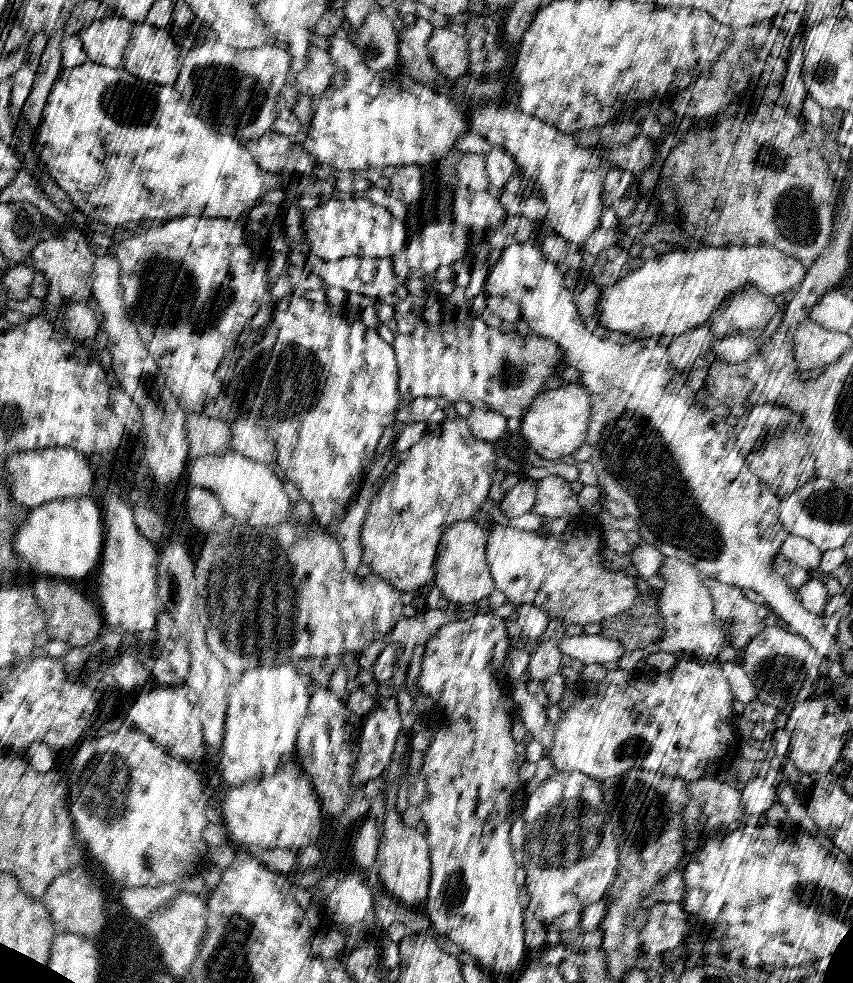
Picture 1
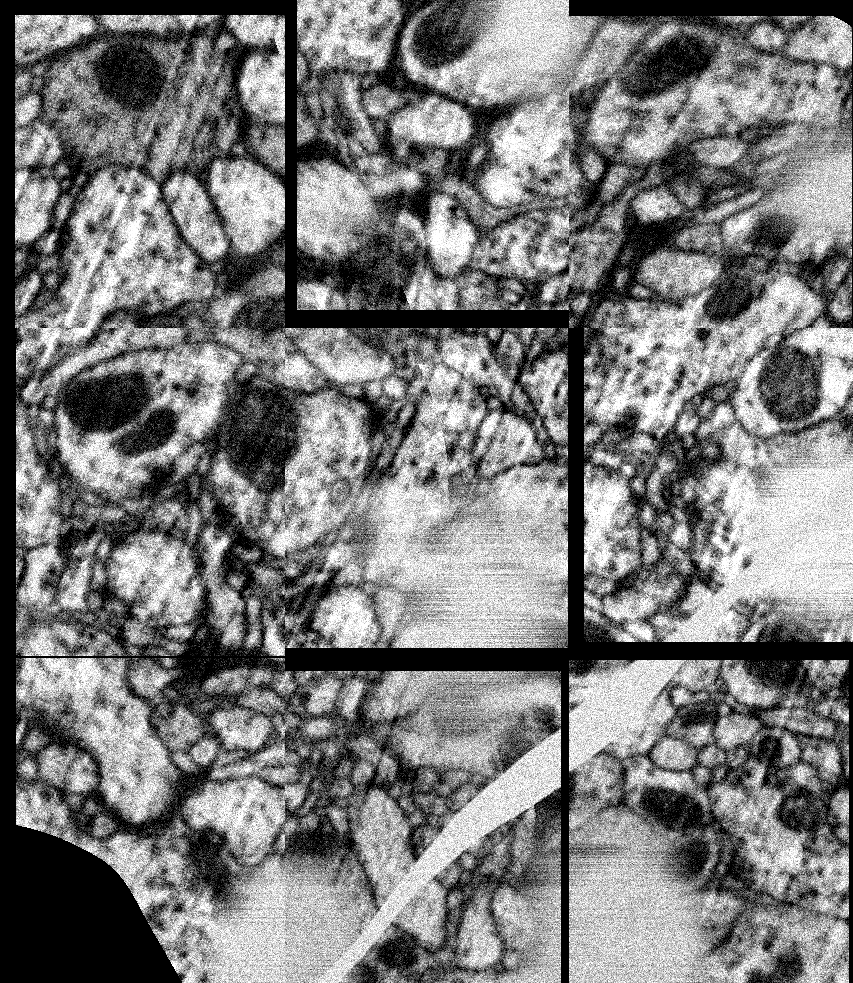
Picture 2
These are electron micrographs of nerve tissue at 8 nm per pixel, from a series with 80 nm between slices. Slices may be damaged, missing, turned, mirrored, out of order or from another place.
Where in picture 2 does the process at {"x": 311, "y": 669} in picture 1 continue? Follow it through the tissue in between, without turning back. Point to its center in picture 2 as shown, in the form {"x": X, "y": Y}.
{"x": 480, "y": 295}

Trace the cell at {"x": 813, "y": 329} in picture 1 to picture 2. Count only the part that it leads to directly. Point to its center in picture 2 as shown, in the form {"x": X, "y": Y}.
{"x": 518, "y": 921}

